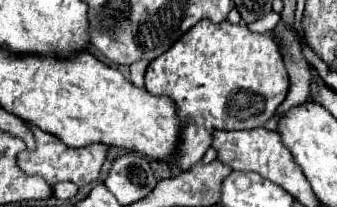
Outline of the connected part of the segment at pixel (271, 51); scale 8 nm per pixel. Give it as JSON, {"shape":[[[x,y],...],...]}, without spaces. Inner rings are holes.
{"shape":[[[197,22],[191,30],[187,30],[187,34],[183,34],[183,38],[179,38],[179,42],[175,42],[175,46],[171,46],[171,50],[167,54],[161,54],[159,58],[155,58],[155,62],[151,62],[147,66],[147,72],[145,72],[145,90],[155,94],[155,96],[169,96],[175,106],[177,106],[177,116],[179,116],[179,146],[177,146],[177,152],[175,156],[171,158],[169,162],[169,170],[171,170],[171,176],[177,174],[177,172],[185,172],[189,170],[191,166],[195,166],[205,150],[211,146],[211,132],[215,128],[219,130],[251,130],[251,128],[259,128],[259,126],[265,126],[267,120],[271,120],[271,116],[275,116],[279,104],[283,102],[285,94],[287,94],[287,86],[289,86],[289,76],[287,76],[287,70],[285,70],[285,64],[283,64],[283,58],[281,58],[281,52],[279,52],[279,46],[267,36],[267,34],[257,34],[257,32],[251,32],[247,28],[247,24],[231,24],[231,22],[221,22],[221,24],[213,24],[213,22]]]}

